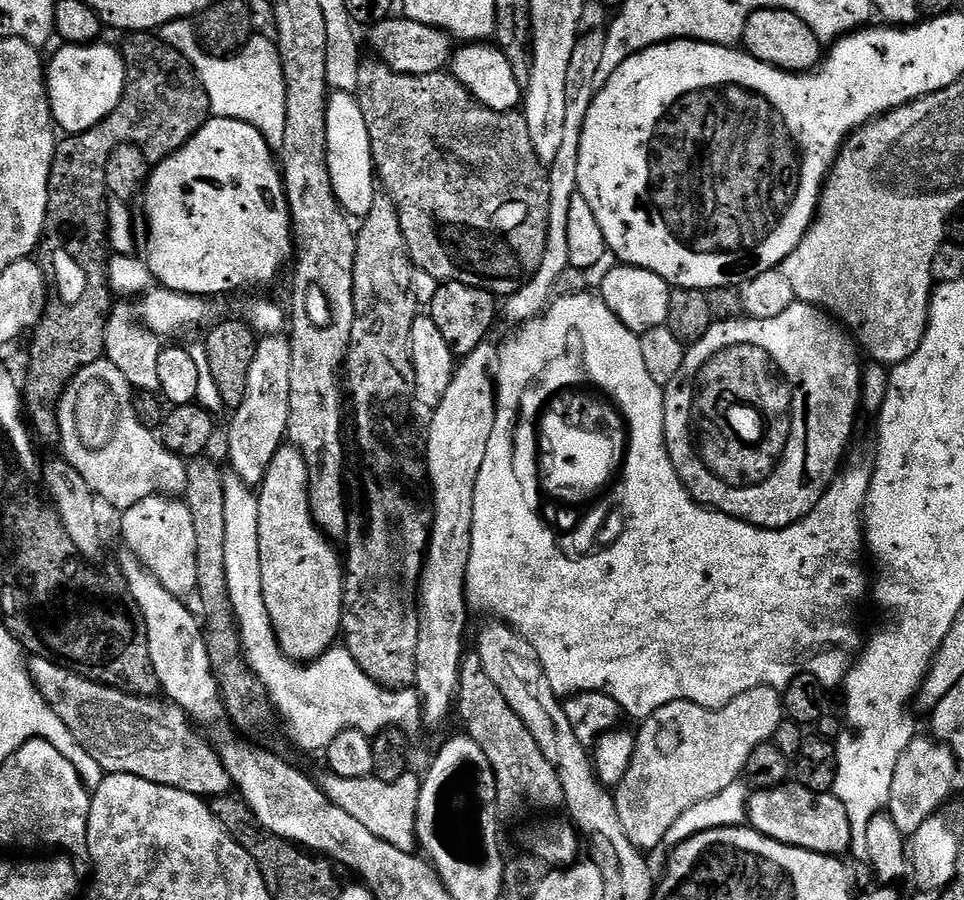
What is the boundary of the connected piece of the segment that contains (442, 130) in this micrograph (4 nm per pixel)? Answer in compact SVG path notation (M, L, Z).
M375 58L361 63L356 69L356 91L354 93L366 118L366 130L370 134L372 163L378 184L394 202L400 215L400 226L404 245L413 265L432 275L439 282L462 282L462 286L474 286L491 292L497 298L513 296L518 289L538 270L542 262L542 250L546 248L546 230L550 218L550 182L548 170L534 154L534 144L530 142L530 130L519 111L495 112L484 108L447 71L421 76L398 74L381 64Z

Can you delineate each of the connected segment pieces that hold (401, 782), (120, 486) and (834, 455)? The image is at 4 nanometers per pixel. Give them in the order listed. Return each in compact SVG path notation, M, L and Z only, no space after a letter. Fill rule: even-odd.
M412 770L404 772L402 778L396 779L395 782L382 782L375 774L366 778L342 778L328 774L325 775L325 780L322 780L322 787L334 806L346 810L346 814L350 814L350 818L354 818L355 821L362 822L362 826L366 826L366 830L370 830L374 838L380 838L382 842L390 842L390 846L398 846L398 850L403 852L415 853L418 848L416 811L418 810L421 777L415 776L414 772Z
M105 358L78 370L75 378L64 388L60 403L56 405L56 417L60 427L59 451L74 470L82 476L86 486L101 501L123 510L142 502L147 496L179 497L186 486L187 463L161 444L157 433L152 432L136 417L136 404L132 401L134 389L126 382L115 359Z
M792 304L790 310L784 310L778 318L769 320L722 320L713 322L710 330L700 340L695 341L685 351L682 370L674 374L672 381L664 388L664 437L670 454L670 462L684 483L684 488L696 500L697 504L732 516L736 520L744 520L755 528L788 528L797 524L826 494L845 463L844 451L852 440L852 431L856 428L856 411L862 408L862 363L858 345L851 335L827 312L816 308L813 304Z

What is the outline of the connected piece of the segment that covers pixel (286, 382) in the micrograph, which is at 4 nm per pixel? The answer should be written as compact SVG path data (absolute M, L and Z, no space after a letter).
M283 335L265 336L257 343L256 353L254 354L254 362L250 362L250 378L246 378L246 398L242 402L242 406L238 406L231 413L232 425L228 428L228 460L232 463L231 471L238 477L240 481L249 486L258 486L264 481L266 470L270 466L270 462L274 458L276 451L285 443L288 434L288 411L290 410L290 356L292 354L292 345Z

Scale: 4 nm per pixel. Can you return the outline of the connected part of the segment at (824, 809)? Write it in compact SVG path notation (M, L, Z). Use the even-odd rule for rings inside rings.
M795 782L753 791L748 797L747 823L780 844L805 848L807 852L817 852L823 856L840 858L847 848L853 847L850 818L840 799L832 792L806 790Z

